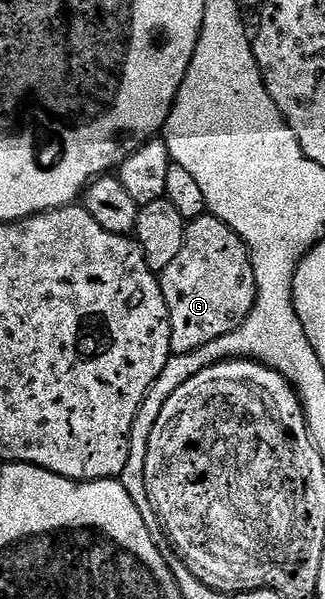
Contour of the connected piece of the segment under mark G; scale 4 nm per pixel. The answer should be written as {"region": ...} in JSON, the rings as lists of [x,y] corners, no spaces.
{"region":[[[205,215],[187,222],[182,251],[159,274],[160,290],[168,308],[170,319],[170,343],[173,354],[189,353],[211,341],[227,338],[243,325],[256,305],[256,280],[252,270],[252,258],[244,240],[230,226],[217,217]]]}

